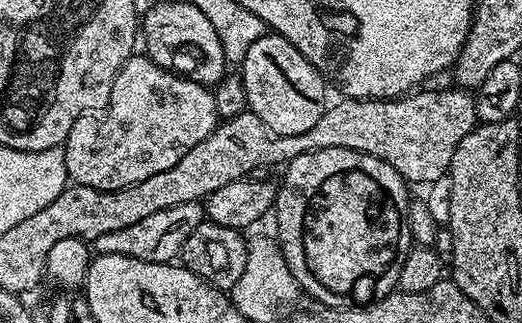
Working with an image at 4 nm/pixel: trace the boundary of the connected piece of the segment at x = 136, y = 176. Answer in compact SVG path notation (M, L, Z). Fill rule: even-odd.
M145 54L131 55L114 75L106 103L76 118L64 145L66 175L74 184L103 190L144 182L144 178L152 178L152 174L160 174L160 170L176 166L176 162L180 162L180 158L184 158L184 154L188 154L188 150L192 150L196 142L204 142L204 138L212 134L218 123L220 117L214 93L207 85L156 66L156 62L152 62Z

